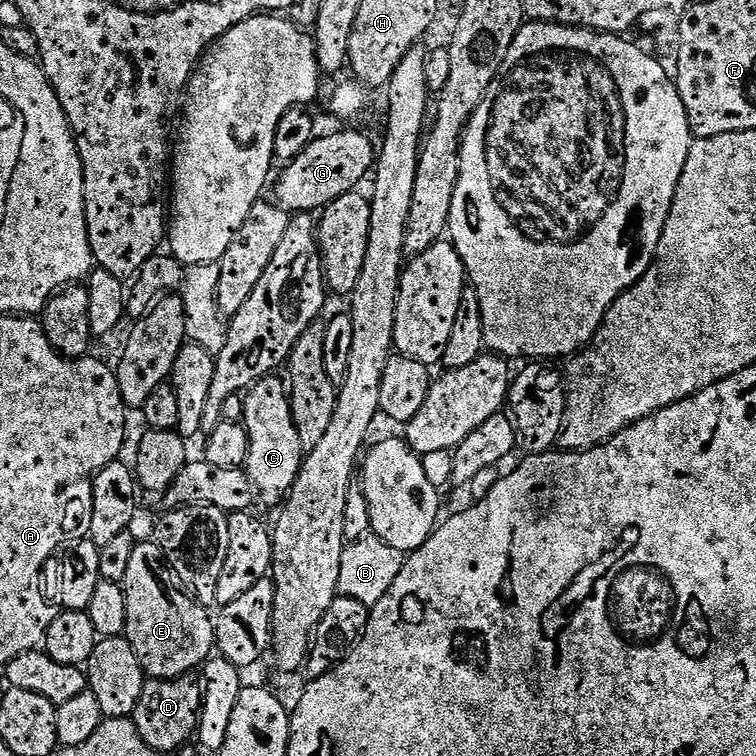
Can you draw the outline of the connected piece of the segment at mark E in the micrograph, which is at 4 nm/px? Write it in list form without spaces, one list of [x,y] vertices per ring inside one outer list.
[[[159,543],[135,545],[122,587],[126,598],[126,638],[149,677],[172,680],[185,675],[195,664],[203,665],[213,655],[216,643],[213,617],[208,617],[205,605],[196,603],[180,587]]]

